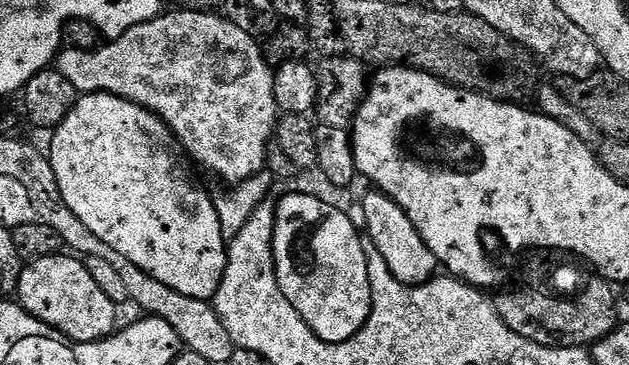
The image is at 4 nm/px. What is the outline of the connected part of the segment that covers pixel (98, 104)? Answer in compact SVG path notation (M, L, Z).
M89 93L52 135L53 151L48 152L49 162L55 169L60 198L63 203L65 199L74 217L95 238L102 239L109 251L117 251L157 282L187 297L212 300L229 266L227 231L220 221L214 196L193 184L181 160L183 151L179 140L168 125L154 111L129 99Z

